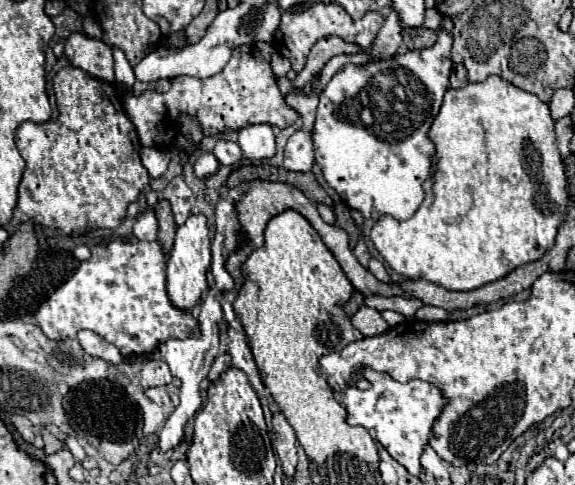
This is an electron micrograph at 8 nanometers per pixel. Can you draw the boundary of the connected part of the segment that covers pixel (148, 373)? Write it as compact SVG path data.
M147 361L141 371L141 387L143 389L167 385L167 383L171 383L171 379L173 379L171 371L163 361Z

